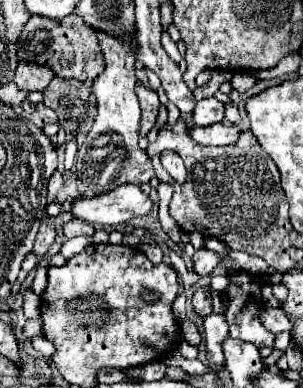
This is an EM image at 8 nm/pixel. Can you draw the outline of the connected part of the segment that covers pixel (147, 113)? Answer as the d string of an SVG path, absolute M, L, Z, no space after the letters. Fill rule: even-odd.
M136 86L136 94L142 106L142 124L140 124L140 136L144 138L156 124L158 118L158 108L160 108L160 100L156 96L156 92L144 88L144 86Z

